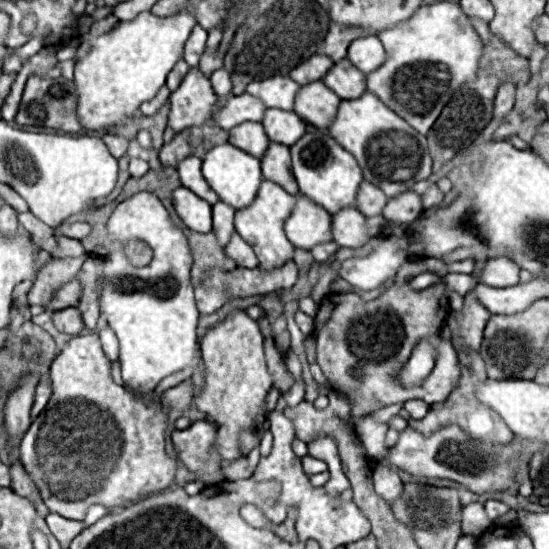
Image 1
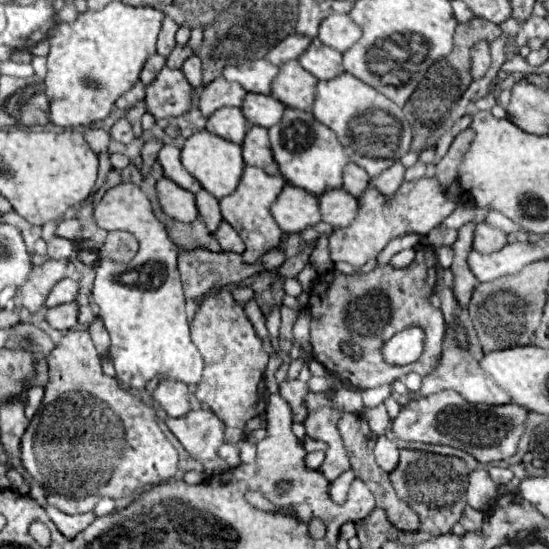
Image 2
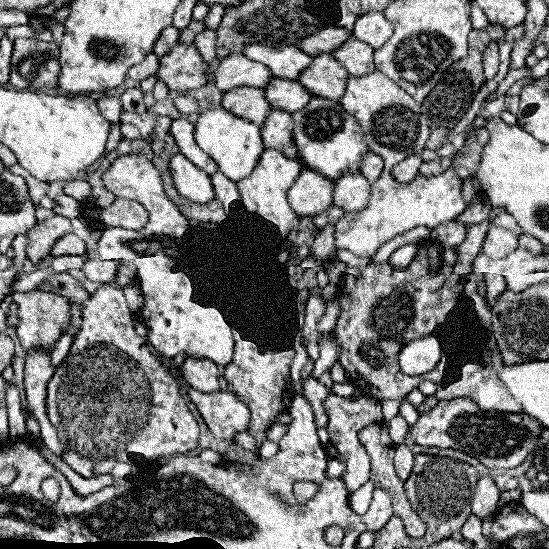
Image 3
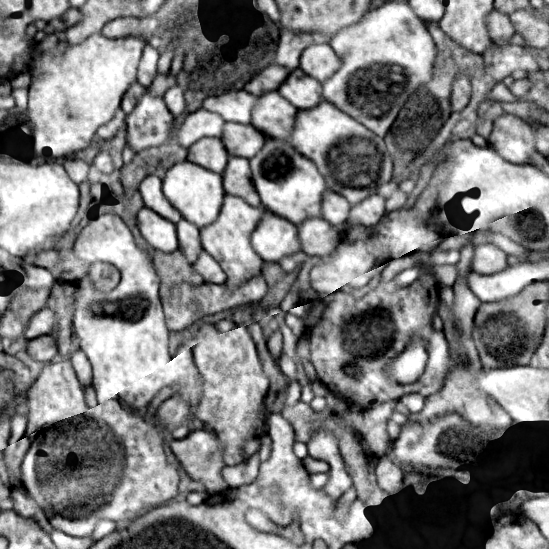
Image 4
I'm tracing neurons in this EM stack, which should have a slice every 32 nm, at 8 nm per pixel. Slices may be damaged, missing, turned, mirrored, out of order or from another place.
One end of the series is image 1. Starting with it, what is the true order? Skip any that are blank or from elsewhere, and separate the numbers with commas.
1, 4, 2, 3

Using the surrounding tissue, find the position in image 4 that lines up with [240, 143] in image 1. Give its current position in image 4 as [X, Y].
[199, 159]

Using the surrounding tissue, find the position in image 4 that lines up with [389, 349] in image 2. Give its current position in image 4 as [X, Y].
[391, 370]

